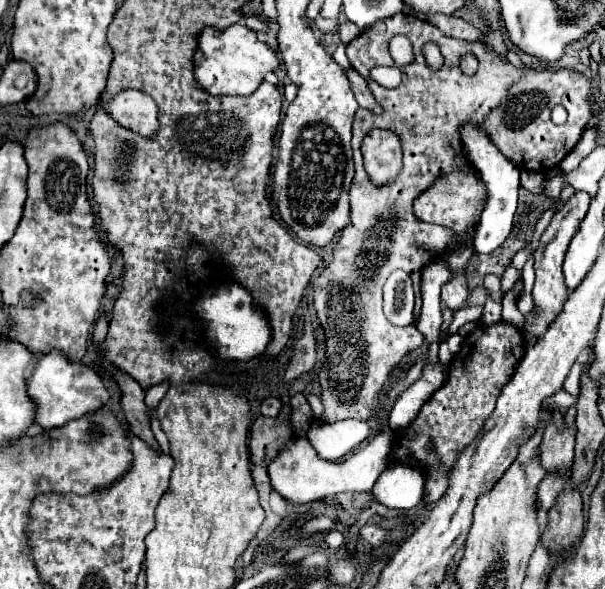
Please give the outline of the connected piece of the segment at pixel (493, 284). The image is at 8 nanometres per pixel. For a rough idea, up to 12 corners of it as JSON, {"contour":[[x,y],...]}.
{"contour":[[485,274],[485,288],[491,290],[491,298],[501,302],[499,286],[501,278]]}

